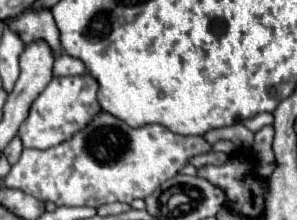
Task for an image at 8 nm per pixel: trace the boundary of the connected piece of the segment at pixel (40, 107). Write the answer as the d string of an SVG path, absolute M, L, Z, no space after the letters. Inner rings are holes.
M91 75L77 77L53 77L51 83L43 89L43 93L33 101L29 117L19 129L19 139L23 147L33 149L49 149L65 139L71 139L77 131L87 127L95 113L101 111L97 101L97 81Z

